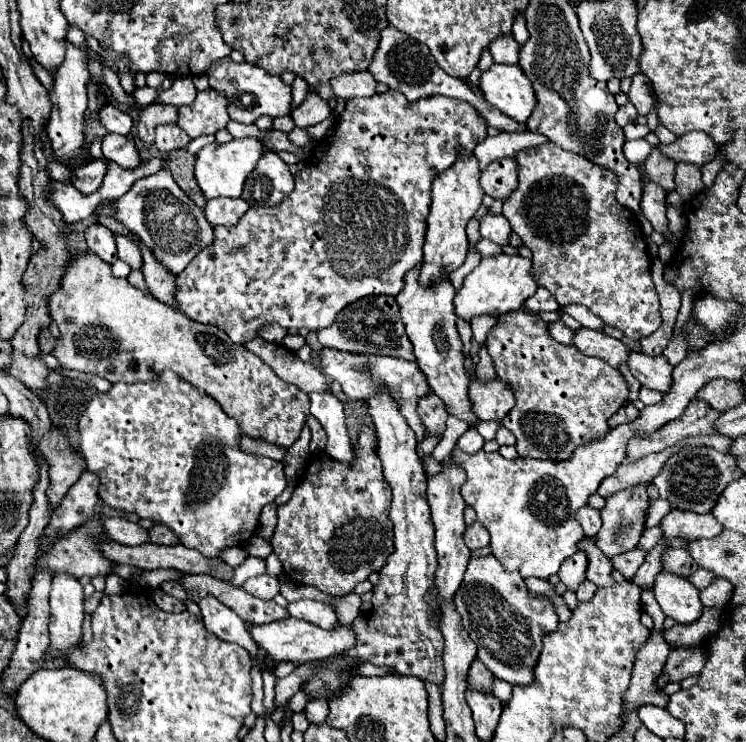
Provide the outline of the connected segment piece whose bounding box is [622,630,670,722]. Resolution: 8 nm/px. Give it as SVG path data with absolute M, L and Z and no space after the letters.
M652 630L648 640L642 644L642 648L636 654L632 682L630 682L628 692L624 694L622 722L626 722L628 710L640 708L642 704L666 706L668 696L658 690L656 676L660 676L660 668L664 666L668 652L670 652L670 646L664 640L664 630Z

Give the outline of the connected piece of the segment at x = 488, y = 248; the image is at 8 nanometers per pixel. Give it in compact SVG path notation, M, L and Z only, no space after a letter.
M484 238L478 240L476 250L480 252L480 256L494 256L494 254L502 252L502 248L498 244L492 244L492 240L484 240Z

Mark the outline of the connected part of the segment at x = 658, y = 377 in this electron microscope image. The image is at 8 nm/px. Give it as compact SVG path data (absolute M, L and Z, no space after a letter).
M630 352L628 366L630 366L632 376L642 386L668 392L674 366L670 366L670 362L664 356L648 356L644 352Z

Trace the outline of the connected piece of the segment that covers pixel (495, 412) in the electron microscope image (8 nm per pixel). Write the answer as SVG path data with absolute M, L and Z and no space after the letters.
M478 376L470 380L468 394L472 398L474 412L480 420L502 420L508 410L514 408L516 398L512 396L512 388L508 388L502 380L486 380L482 382Z

